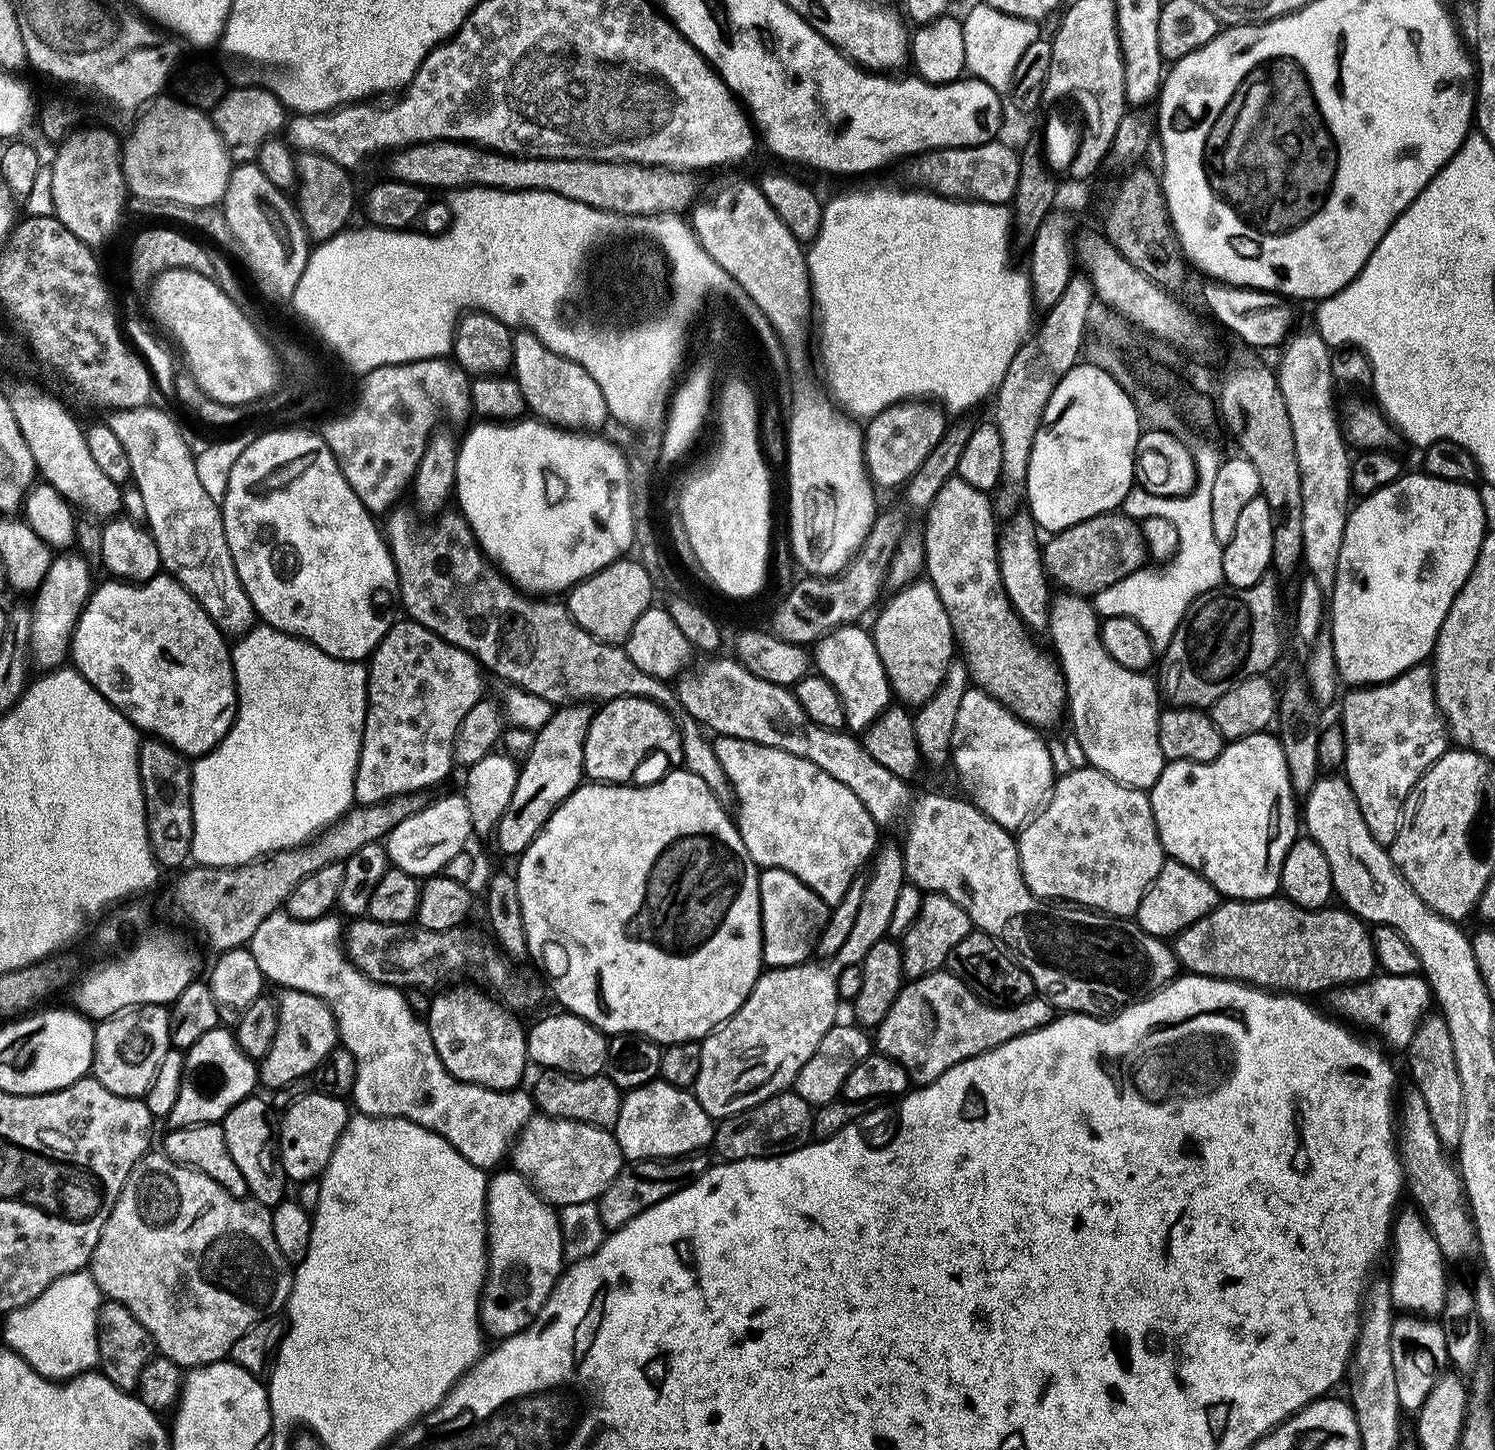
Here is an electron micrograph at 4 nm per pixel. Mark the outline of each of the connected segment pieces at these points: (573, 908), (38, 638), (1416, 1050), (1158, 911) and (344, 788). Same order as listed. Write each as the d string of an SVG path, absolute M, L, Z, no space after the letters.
M672 770L669 776L657 784L645 788L619 784L588 782L562 802L546 822L536 841L519 857L520 869L514 875L518 882L518 894L522 898L522 918L526 922L528 951L544 963L552 979L552 992L565 1012L590 1022L598 1031L614 1036L642 1036L655 1044L691 1044L703 1042L720 1028L750 998L754 986L765 971L764 931L762 930L762 906L760 905L761 869L754 861L742 838L737 821L728 817L720 805L721 797L702 782L702 778L687 770Z
M60 554L53 559L50 574L46 574L46 582L42 582L40 591L35 593L34 611L32 613L32 642L30 645L30 660L42 670L56 670L60 664L69 659L72 647L72 635L76 623L84 613L94 591L92 584L92 568L80 556Z
M1432 1014L1425 1019L1412 1039L1412 1045L1406 1049L1408 1068L1412 1071L1411 1083L1426 1098L1426 1106L1430 1106L1430 1118L1434 1118L1434 1130L1438 1130L1438 1138L1445 1150L1459 1149L1462 1142L1462 1126L1466 1126L1466 1098L1462 1095L1462 1078L1458 1074L1458 1058L1454 1058L1454 1041L1450 1038L1448 1023L1443 1015Z
M1168 862L1165 863L1162 874L1158 874L1158 878L1150 886L1146 898L1142 898L1142 906L1135 919L1146 934L1175 938L1190 926L1194 926L1194 922L1209 916L1221 903L1219 890L1205 876L1187 868L1185 864Z
M257 626L252 629L251 633L243 638L235 641L236 648L240 653L231 657L232 672L236 675L236 691L240 694L240 706L236 709L236 724L230 730L230 734L226 734L223 742L209 752L207 756L199 757L192 766L192 797L194 798L194 842L192 843L191 859L195 861L201 868L241 868L247 864L255 864L256 861L265 859L274 855L276 852L288 852L292 848L303 848L305 844L311 844L313 840L324 835L325 832L331 830L333 826L347 816L356 804L356 775L358 774L358 766L360 765L360 755L362 754L362 746L364 745L364 731L366 730L366 718L368 717L368 669L363 663L352 663L350 661L335 660L334 657L328 657L322 650L315 647L314 644L308 643L302 639L296 639L288 636L284 632L278 632L272 627Z

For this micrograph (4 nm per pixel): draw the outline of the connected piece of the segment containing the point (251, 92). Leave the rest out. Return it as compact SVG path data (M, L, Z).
M259 86L240 87L244 88L228 90L220 104L210 112L212 124L236 166L257 163L264 143L277 139L286 128L286 109L274 93Z

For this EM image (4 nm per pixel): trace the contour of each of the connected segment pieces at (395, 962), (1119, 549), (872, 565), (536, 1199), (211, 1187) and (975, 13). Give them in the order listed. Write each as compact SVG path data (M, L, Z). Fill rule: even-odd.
M361 918L347 925L346 952L353 966L364 976L369 976L375 984L385 984L387 988L401 990L439 989L459 981L456 979L467 968L484 968L484 976L489 984L487 987L504 992L503 1003L511 1011L517 1014L534 1011L544 1000L544 992L540 989L539 982L527 980L526 977L512 972L513 965L499 947L488 948L482 937L468 931L431 932L412 924L387 924L371 918Z
M1123 512L1108 513L1098 518L1079 523L1070 530L1057 533L1051 537L1049 544L1042 550L1042 559L1047 577L1064 587L1067 593L1085 598L1094 598L1112 585L1143 569L1148 562L1147 544L1144 541L1143 527Z
M879 513L859 555L848 565L847 571L833 577L803 577L804 580L777 608L770 625L772 634L791 644L810 646L835 629L859 623L859 619L877 602L882 586L885 587L893 554L907 530L908 525L900 515Z
M497 1171L488 1186L488 1283L484 1286L484 1295L480 1302L483 1331L489 1337L497 1336L495 1339L500 1342L522 1334L531 1324L539 1321L541 1310L552 1297L552 1291L566 1268L562 1226L557 1209L520 1172L504 1171Z
M149 1154L144 1156L134 1166L106 1226L102 1230L102 1238L92 1255L90 1271L92 1277L98 1282L101 1293L109 1301L121 1304L150 1334L155 1351L168 1360L174 1361L182 1370L194 1368L205 1368L211 1364L227 1361L232 1355L234 1346L242 1334L246 1334L256 1324L269 1319L273 1314L285 1307L292 1293L292 1282L294 1279L294 1268L282 1250L278 1250L278 1238L274 1238L274 1222L272 1221L273 1209L267 1208L265 1204L258 1203L251 1198L239 1200L234 1198L218 1182L214 1182L206 1174L195 1172L193 1168L184 1168L174 1163L171 1158L163 1154Z
M983 2L965 15L963 33L966 43L968 72L978 80L986 82L994 91L1006 94L1013 89L1018 64L1027 50L1041 39L1041 28L1035 21L1014 18L986 6Z

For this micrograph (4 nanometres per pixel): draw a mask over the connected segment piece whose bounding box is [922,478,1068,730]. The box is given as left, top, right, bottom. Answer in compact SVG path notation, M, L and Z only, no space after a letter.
M953 478L945 482L941 488L941 492L933 498L930 508L927 509L928 521L922 525L924 534L924 549L926 550L926 565L927 577L938 590L938 598L942 598L942 606L946 606L946 610L950 614L950 622L952 623L952 634L955 643L958 645L959 655L962 657L962 663L968 668L971 676L971 683L977 689L989 692L994 699L999 702L1003 708L1009 708L1010 711L1023 720L1025 724L1037 729L1045 730L1044 728L1056 728L1060 723L1065 723L1066 713L1068 712L1068 686L1064 682L1063 671L1055 659L1051 655L1047 656L1034 641L1031 640L1030 633L1024 630L1025 621L1018 617L1015 608L1008 601L1008 595L1004 591L1004 583L1000 577L1000 553L998 551L998 528L995 528L992 522L992 506L988 502L989 497L985 493L979 492L974 486L970 486L959 478Z

